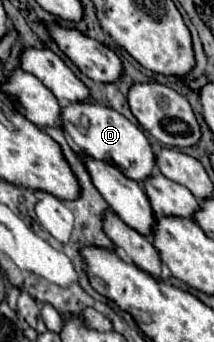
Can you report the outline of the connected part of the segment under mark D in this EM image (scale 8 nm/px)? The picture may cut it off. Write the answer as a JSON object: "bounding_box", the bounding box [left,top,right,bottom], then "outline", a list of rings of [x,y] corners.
{"bounding_box":[63,102,155,182],"outline":[[[77,102],[63,108],[63,130],[87,156],[117,166],[127,178],[135,182],[145,182],[155,172],[155,154],[143,130],[103,104]]]}

